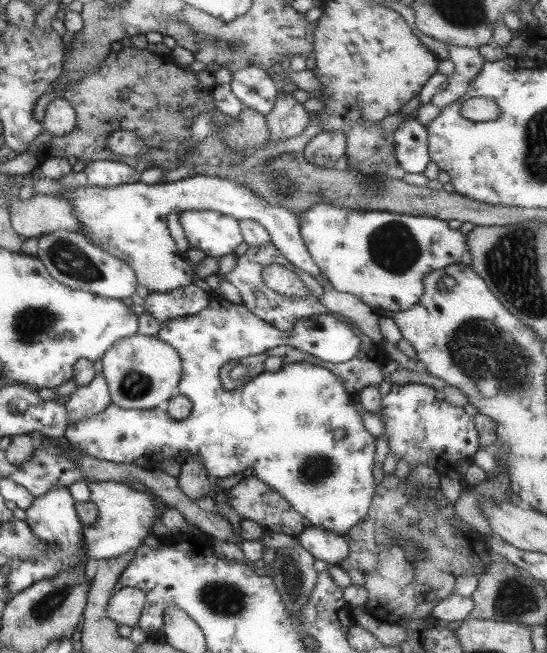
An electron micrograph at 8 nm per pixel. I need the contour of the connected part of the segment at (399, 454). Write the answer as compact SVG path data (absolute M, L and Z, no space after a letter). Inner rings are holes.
M407 383L404 385L396 385L392 384L390 386L390 389L387 391L387 394L382 395L380 398L381 403L379 406L381 406L381 420L382 420L382 428L384 428L384 431L382 432L382 435L386 438L387 446L388 446L388 454L390 454L394 459L395 462L405 462L407 466L410 468L416 467L416 466L429 466L429 468L433 468L435 472L439 476L445 476L445 474L448 471L457 471L462 472L461 470L458 470L456 467L456 463L458 461L462 460L470 460L474 454L474 452L480 448L479 443L477 442L477 431L475 431L475 428L473 427L473 419L471 416L468 416L465 411L461 407L453 407L453 405L450 405L449 403L445 402L445 400L437 400L435 399L435 390L434 388L431 388L430 386L425 386L424 384L419 383Z

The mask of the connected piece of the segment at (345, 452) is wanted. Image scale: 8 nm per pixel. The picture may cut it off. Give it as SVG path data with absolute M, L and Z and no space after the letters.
M212 296L203 310L191 316L172 318L161 326L156 338L172 346L180 358L180 379L176 394L192 402L187 418L171 418L164 406L125 410L110 402L97 414L68 423L62 439L87 456L117 464L133 464L149 470L155 469L156 461L161 459L175 458L181 464L190 457L198 459L209 478L222 479L251 468L257 480L279 494L311 527L333 534L345 535L366 516L375 492L371 477L375 438L365 431L361 423L361 415L355 409L355 396L346 393L343 382L335 374L323 366L290 362L270 373L247 377L247 382L235 390L225 390L218 377L219 367L225 362L261 354L273 347L293 347L322 361L351 360L359 351L360 337L349 322L335 314L311 315L306 321L295 321L291 330L283 332L251 314L242 303L230 303L221 297Z

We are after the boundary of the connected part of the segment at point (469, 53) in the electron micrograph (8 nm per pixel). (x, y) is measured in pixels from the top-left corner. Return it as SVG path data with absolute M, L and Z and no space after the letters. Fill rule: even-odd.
M447 45L446 50L448 60L454 64L454 72L446 80L446 89L437 91L430 99L429 103L437 108L447 106L461 98L484 63L477 49Z

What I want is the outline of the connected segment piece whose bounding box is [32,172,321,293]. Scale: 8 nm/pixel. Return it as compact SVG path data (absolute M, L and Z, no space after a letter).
M38 172L32 177L32 187L34 194L64 196L73 216L82 226L84 237L93 246L122 260L133 271L137 285L149 293L165 293L193 284L193 266L177 251L165 223L167 214L189 209L214 210L232 216L236 221L249 219L258 222L270 236L269 244L290 262L290 266L304 278L313 277L320 284L318 274L321 272L303 244L295 214L281 206L263 202L245 185L237 184L233 179L194 174L166 183L143 184L137 181L117 186L87 185L64 189L59 181L45 178Z

